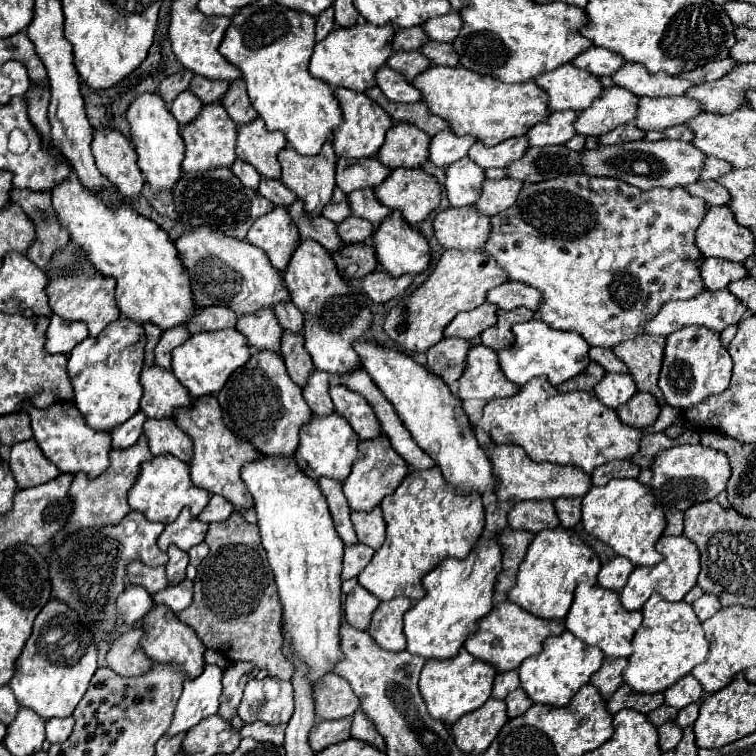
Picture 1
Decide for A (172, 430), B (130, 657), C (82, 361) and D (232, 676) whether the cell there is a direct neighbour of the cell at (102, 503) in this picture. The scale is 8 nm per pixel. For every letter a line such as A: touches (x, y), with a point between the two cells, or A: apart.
A: touches (148, 444)
B: apart
C: touches (129, 446)
D: apart

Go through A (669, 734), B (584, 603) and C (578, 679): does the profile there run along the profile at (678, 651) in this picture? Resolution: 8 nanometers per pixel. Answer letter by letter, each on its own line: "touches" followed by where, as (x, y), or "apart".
A: apart
B: touches (635, 632)
C: apart

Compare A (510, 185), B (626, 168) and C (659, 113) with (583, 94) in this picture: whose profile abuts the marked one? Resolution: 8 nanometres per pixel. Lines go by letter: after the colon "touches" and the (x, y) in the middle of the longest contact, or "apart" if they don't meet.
A: apart
B: apart
C: apart

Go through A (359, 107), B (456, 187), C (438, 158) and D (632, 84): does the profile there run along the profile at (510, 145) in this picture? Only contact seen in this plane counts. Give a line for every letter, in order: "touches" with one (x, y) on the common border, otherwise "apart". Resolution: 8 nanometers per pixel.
A: apart
B: touches (476, 162)
C: touches (470, 147)
D: apart

